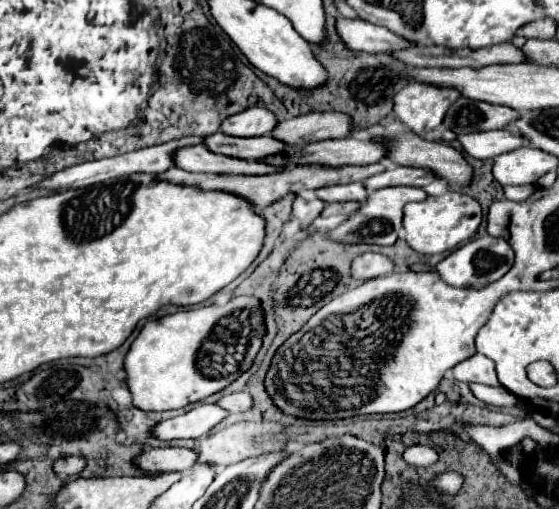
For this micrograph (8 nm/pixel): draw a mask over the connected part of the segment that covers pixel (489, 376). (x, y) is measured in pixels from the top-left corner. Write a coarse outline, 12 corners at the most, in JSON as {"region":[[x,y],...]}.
{"region":[[481,353],[453,367],[463,383],[499,383],[493,361]]}

